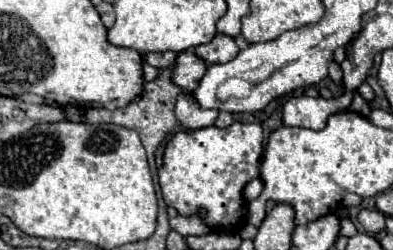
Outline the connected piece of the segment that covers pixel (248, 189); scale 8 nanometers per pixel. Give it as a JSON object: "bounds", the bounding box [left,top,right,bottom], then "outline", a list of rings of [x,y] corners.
{"bounds":[243,178,263,200],"outline":[[[255,178],[245,186],[243,196],[245,196],[245,200],[255,200],[255,196],[259,196],[259,192],[263,192],[263,182],[259,178]]]}

